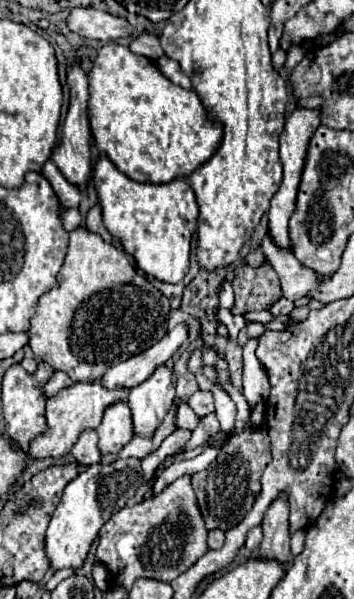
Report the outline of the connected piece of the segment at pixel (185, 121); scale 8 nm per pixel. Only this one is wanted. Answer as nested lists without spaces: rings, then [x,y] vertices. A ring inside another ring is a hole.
[[[107,44],[103,46],[99,52],[97,52],[97,58],[93,60],[93,70],[89,72],[89,122],[91,122],[91,132],[93,132],[93,138],[97,142],[97,148],[99,152],[103,152],[125,176],[129,176],[131,180],[137,180],[137,182],[151,182],[151,184],[161,184],[161,182],[171,182],[175,178],[185,178],[189,176],[193,170],[197,170],[201,164],[205,164],[213,154],[215,150],[219,148],[221,144],[221,138],[223,138],[223,130],[221,130],[221,124],[211,120],[209,118],[209,112],[207,108],[203,106],[201,98],[197,96],[195,90],[185,90],[177,84],[173,84],[169,78],[165,78],[157,64],[153,60],[149,60],[147,56],[139,56],[139,54],[133,54],[127,46],[121,46],[121,44]]]

